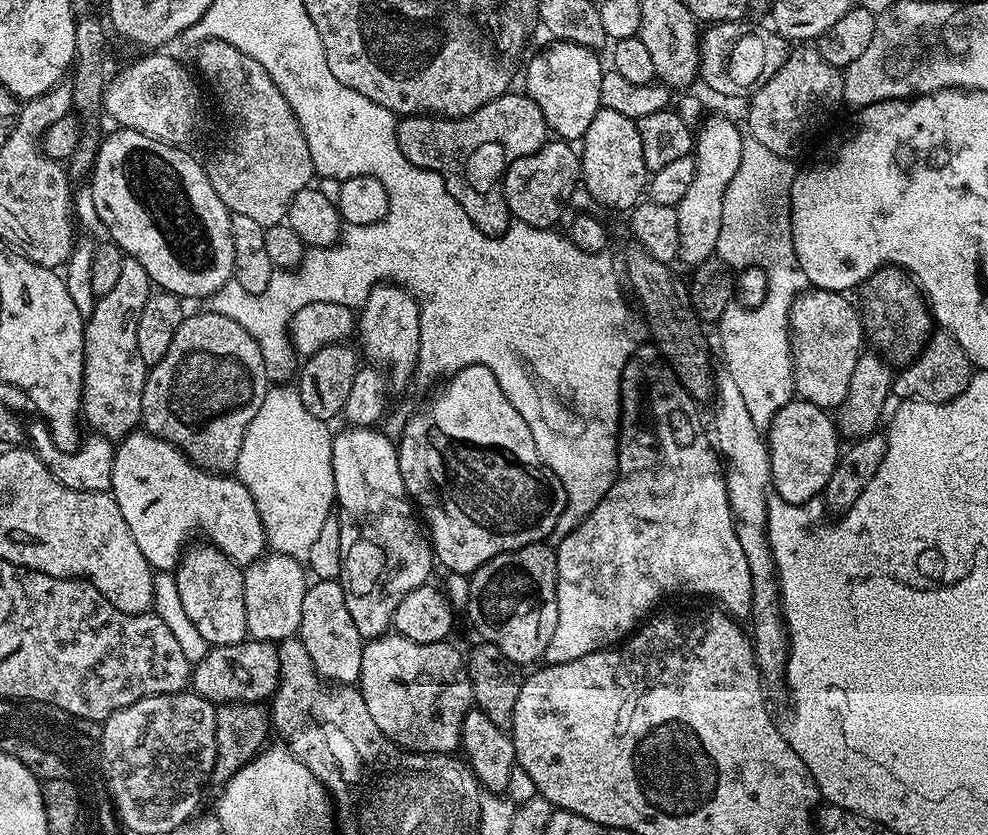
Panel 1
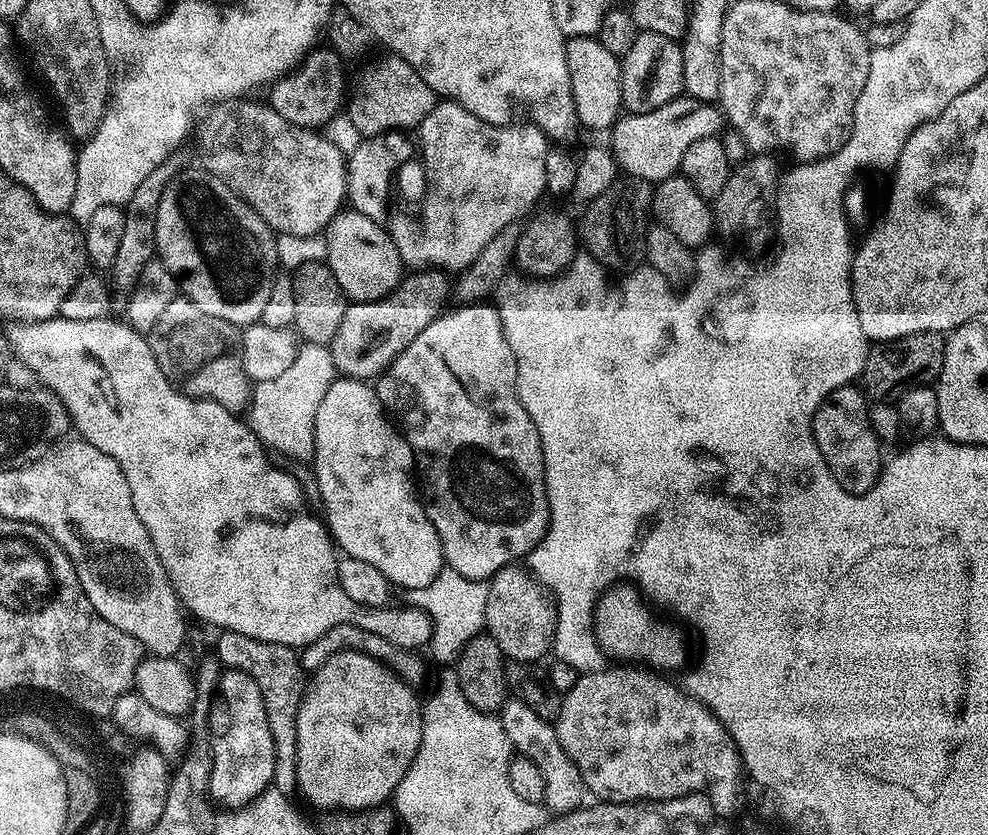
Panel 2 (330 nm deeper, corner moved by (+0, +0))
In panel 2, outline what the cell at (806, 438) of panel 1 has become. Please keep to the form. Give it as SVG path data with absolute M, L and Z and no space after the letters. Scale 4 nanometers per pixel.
M845 386L825 396L812 415L812 433L818 442L820 458L826 462L836 481L852 496L869 492L880 479L882 471L882 443L871 428L870 408L868 404L864 405L863 399L865 397L859 387Z

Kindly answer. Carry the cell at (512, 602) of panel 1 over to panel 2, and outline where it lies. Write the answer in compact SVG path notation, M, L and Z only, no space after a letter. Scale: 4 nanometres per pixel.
M509 566L491 577L486 598L484 628L487 635L492 636L494 642L498 642L509 661L540 660L552 652L556 605L548 589L527 567Z

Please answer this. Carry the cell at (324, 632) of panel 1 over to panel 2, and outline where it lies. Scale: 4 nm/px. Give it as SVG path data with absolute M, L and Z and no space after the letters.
M341 650L327 660L321 668L311 673L307 681L304 696L300 699L300 709L296 715L296 788L304 794L308 794L316 800L318 807L326 808L356 808L352 810L368 810L382 803L395 793L396 787L402 782L406 770L414 762L418 754L418 746L422 742L422 726L424 725L424 713L421 701L416 701L416 696L411 692L409 685L401 680L395 672L386 664L380 663L372 656L361 652L345 652Z

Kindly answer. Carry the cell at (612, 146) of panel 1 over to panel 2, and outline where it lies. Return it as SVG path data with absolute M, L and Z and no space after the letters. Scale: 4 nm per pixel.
M681 94L677 100L666 102L666 106L658 106L658 110L621 115L610 129L610 152L615 163L628 171L625 173L629 177L659 182L667 176L677 175L686 150L702 138L716 136L721 131L720 124L722 112L715 103L693 100L691 96Z

